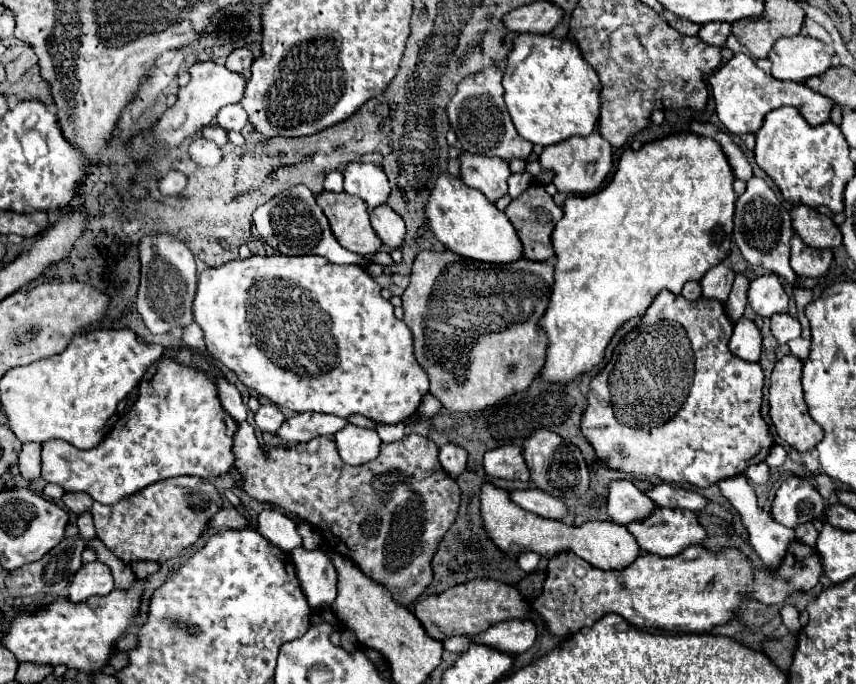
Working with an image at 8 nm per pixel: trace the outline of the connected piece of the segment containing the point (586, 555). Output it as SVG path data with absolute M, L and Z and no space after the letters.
M484 483L480 491L480 517L482 517L482 527L486 535L492 539L492 543L510 559L516 559L522 553L534 551L542 557L552 557L558 553L572 551L590 565L598 569L622 569L638 557L640 547L634 539L634 535L618 523L612 521L588 521L580 527L566 525L562 521L552 521L552 519L542 519L520 505L516 505L510 499L510 493L492 485Z

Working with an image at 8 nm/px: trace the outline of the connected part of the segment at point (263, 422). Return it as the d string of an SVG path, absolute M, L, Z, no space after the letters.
M264 403L264 405L260 405L260 409L256 411L254 421L256 421L256 427L258 427L260 431L276 433L276 431L280 429L282 421L284 421L284 415L282 415L282 411L280 411L276 405Z

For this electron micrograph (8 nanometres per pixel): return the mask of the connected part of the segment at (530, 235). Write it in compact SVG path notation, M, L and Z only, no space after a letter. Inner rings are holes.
M532 183L518 199L514 199L506 211L504 211L514 225L522 247L524 247L524 257L530 261L550 261L554 257L552 245L550 245L550 235L554 231L556 221L562 217L562 209L552 201L552 197L544 191L544 185Z

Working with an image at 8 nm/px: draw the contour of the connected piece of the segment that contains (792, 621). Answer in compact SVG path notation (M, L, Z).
M784 603L784 605L782 605L782 609L780 609L780 615L782 615L784 625L786 625L792 633L798 633L798 631L800 631L800 623L798 623L798 609L796 609L796 605L792 605L792 603Z

